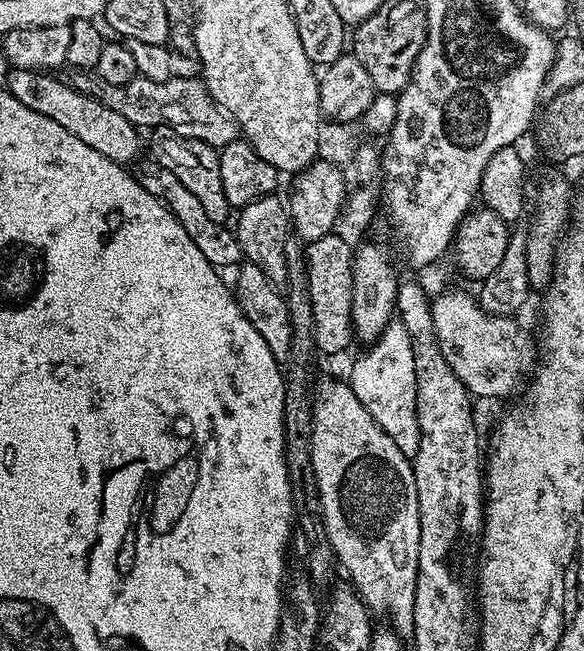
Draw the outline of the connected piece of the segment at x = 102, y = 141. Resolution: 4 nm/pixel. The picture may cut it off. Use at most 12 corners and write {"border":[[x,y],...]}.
{"border":[[12,68],[7,90],[123,166],[141,133],[59,75]]}

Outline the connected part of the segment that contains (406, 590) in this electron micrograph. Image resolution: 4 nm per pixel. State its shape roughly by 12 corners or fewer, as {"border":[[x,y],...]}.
{"border":[[351,383],[315,389],[312,456],[335,563],[411,633],[411,459]]}

